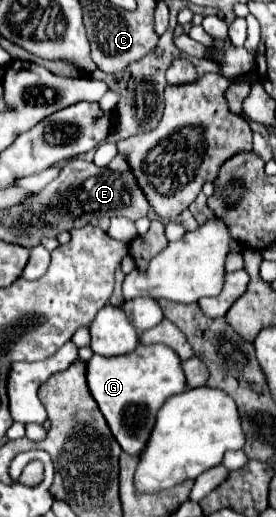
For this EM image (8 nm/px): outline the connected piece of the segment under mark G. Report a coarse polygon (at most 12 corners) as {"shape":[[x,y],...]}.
{"shape":[[168,346],[92,356],[86,384],[126,454],[186,388]]}

